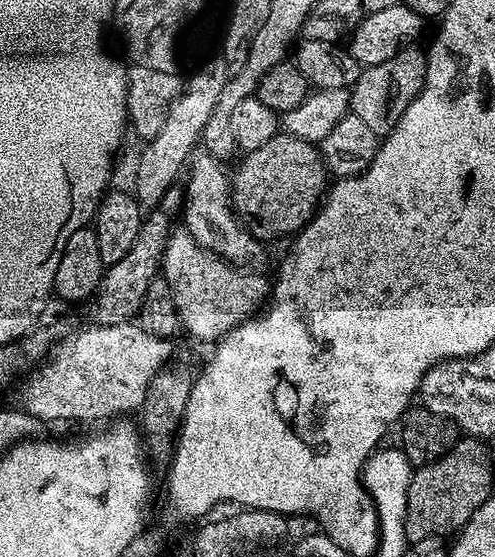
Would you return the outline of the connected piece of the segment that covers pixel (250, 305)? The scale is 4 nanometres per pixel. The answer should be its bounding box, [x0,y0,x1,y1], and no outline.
[160,227,273,343]

